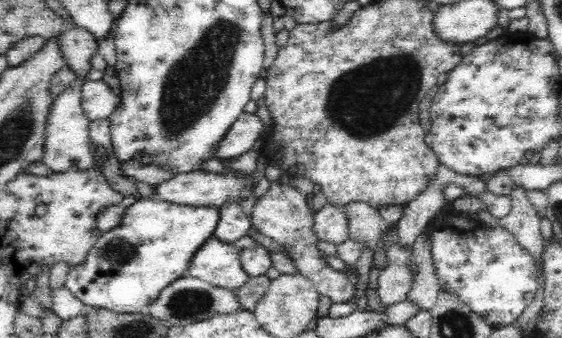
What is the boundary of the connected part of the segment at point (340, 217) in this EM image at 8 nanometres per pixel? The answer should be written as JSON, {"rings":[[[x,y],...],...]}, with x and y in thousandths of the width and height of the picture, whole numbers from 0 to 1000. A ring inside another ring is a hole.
{"rings":[[[582,601],[562,618],[555,678],[564,710],[593,719],[596,728],[619,713],[619,648],[609,612]]]}

